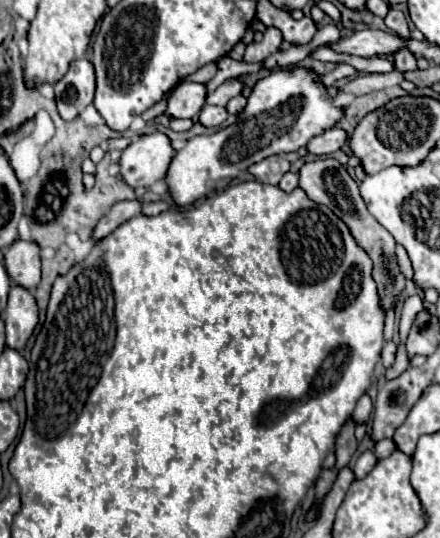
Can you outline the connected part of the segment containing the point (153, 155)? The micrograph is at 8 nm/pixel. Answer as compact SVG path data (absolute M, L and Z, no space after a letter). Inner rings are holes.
M163 133L137 137L119 157L119 175L131 189L147 189L165 177L171 157L171 141Z

